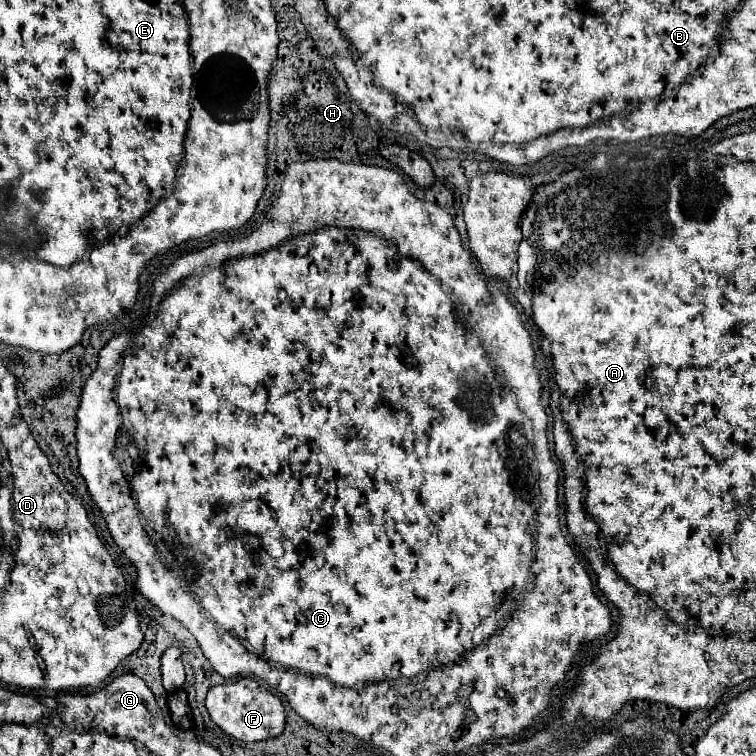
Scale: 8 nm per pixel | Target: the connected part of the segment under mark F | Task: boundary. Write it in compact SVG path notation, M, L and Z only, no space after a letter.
M242 678L238 682L210 688L206 696L206 708L214 724L218 724L226 734L242 742L268 740L268 738L280 736L284 730L284 708L280 698L260 688L252 678Z

